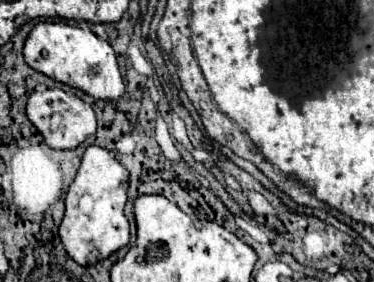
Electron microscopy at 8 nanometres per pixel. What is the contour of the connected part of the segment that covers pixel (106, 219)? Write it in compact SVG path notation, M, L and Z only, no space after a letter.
M87 146L81 166L65 198L65 216L59 226L59 238L67 254L77 264L93 264L107 258L115 250L129 244L129 222L125 218L125 202L129 188L129 172L117 158L101 146Z

